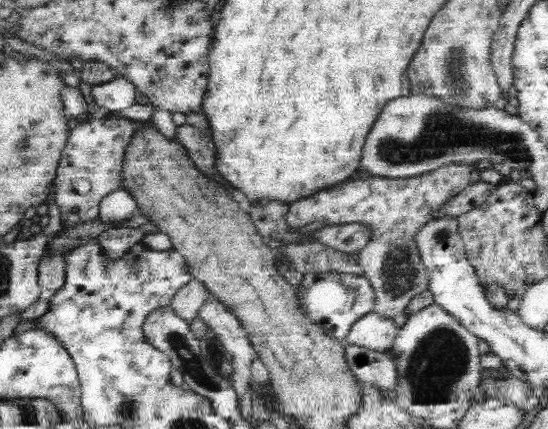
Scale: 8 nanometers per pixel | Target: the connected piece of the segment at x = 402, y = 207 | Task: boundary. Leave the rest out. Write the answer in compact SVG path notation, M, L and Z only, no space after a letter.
M447 166L419 177L400 179L356 172L347 181L290 203L287 225L302 227L315 221L326 221L330 225L350 222L372 227L375 230L372 240L361 249L358 264L375 295L373 312L392 319L405 312L416 295L428 290L430 275L412 236L422 227L430 212L470 185L472 170L470 166Z

